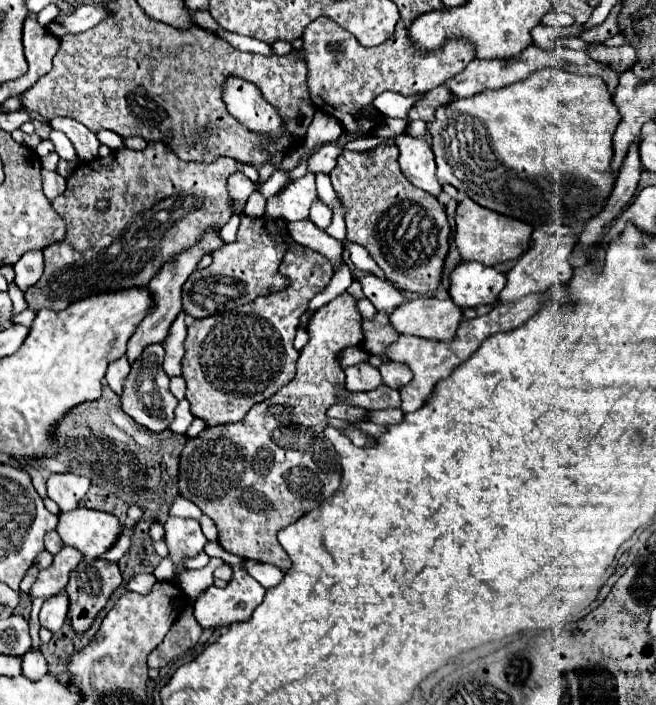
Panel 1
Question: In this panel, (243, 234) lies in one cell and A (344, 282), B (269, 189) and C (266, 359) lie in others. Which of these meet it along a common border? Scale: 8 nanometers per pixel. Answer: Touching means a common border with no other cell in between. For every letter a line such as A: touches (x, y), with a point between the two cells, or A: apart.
A: apart
B: apart
C: touches (281, 274)

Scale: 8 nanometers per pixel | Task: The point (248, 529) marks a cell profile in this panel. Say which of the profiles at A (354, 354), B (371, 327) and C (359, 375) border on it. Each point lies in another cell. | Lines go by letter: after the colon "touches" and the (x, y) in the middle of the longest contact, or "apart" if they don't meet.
A: touches (341, 350)
B: touches (362, 331)
C: touches (344, 379)

